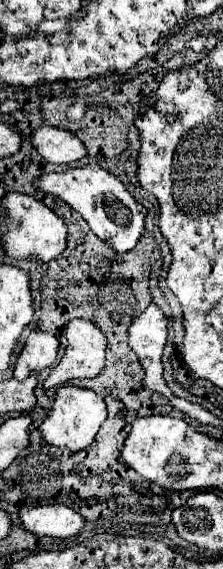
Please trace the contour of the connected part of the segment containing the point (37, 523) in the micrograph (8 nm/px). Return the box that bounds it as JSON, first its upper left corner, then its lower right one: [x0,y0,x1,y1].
[21,505,83,539]

